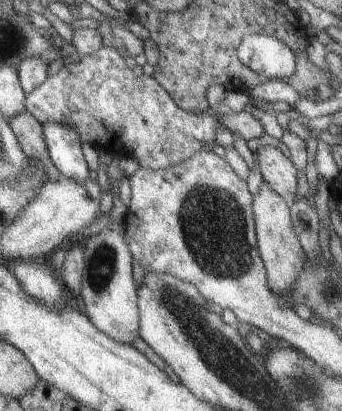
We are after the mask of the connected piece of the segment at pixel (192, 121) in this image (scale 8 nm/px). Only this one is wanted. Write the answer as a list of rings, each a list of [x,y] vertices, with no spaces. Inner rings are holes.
[[[101,46],[95,53],[81,56],[81,59],[75,63],[63,63],[61,69],[55,75],[49,75],[41,85],[38,85],[33,91],[25,94],[25,110],[27,110],[39,123],[61,123],[73,127],[82,143],[88,143],[95,149],[107,149],[115,147],[113,151],[123,151],[125,155],[137,159],[140,167],[147,169],[167,169],[171,165],[177,165],[189,157],[193,157],[195,151],[213,152],[209,147],[211,144],[217,144],[217,124],[215,121],[215,109],[209,106],[205,111],[185,111],[181,109],[174,101],[173,97],[165,91],[164,87],[154,77],[135,75],[134,71],[125,64],[125,58],[113,47]],[[141,127],[141,133],[133,133],[133,129]],[[121,133],[131,133],[133,139],[141,135],[141,145],[133,143],[133,149],[119,149],[119,135]]]

